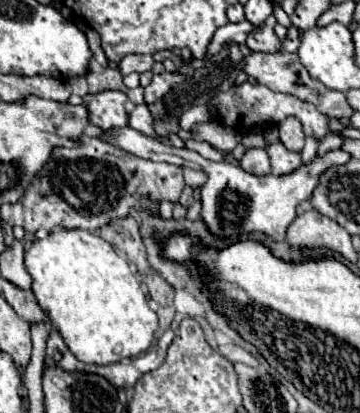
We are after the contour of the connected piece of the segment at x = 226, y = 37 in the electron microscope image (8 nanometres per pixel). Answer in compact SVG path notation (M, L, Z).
M249 21L227 23L227 25L219 27L215 37L213 37L213 41L211 41L211 45L209 45L209 49L207 49L207 57L205 59L211 59L211 55L219 53L221 49L229 47L231 43L243 45L247 35L249 35L249 31L257 31L257 29L261 29L261 27L253 27L253 23L249 23Z

